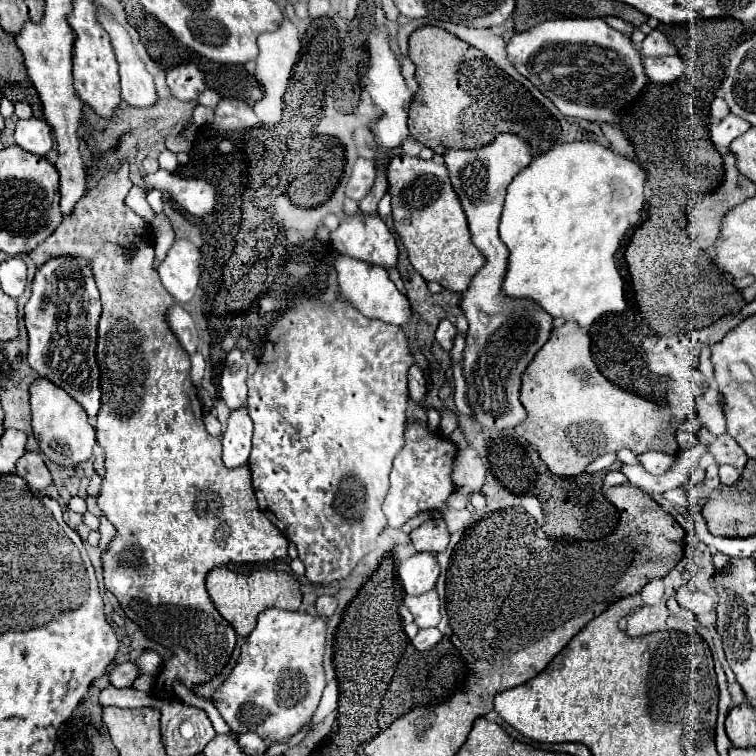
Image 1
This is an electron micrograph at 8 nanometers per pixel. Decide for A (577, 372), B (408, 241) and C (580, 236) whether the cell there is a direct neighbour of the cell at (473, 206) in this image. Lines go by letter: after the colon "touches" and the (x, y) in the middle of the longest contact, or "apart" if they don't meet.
A: touches (521, 381)
B: touches (467, 226)
C: touches (509, 251)

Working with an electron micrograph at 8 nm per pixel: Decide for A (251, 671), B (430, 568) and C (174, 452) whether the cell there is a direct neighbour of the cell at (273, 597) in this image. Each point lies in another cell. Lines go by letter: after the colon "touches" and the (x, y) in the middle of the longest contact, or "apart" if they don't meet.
A: touches (256, 620)
B: apart
C: touches (214, 605)

